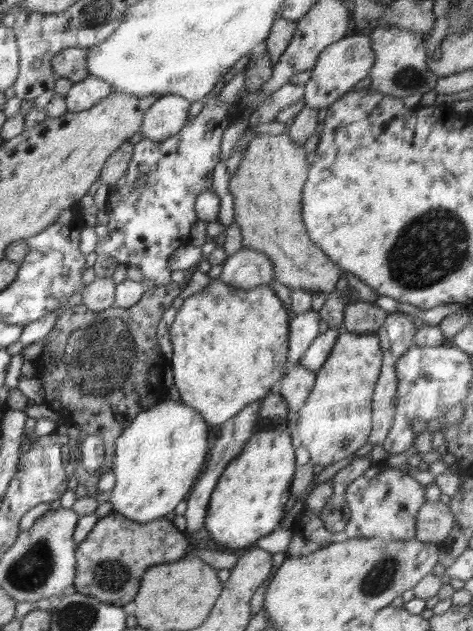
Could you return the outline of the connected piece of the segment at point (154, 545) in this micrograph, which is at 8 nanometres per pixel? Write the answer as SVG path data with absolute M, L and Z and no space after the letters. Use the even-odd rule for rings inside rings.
M110 513L100 518L94 529L76 550L78 577L76 592L87 599L129 608L138 593L142 575L148 567L160 563L174 563L184 557L188 547L186 537L165 517L149 523L137 523L120 513ZM154 533L154 541L152 541Z

